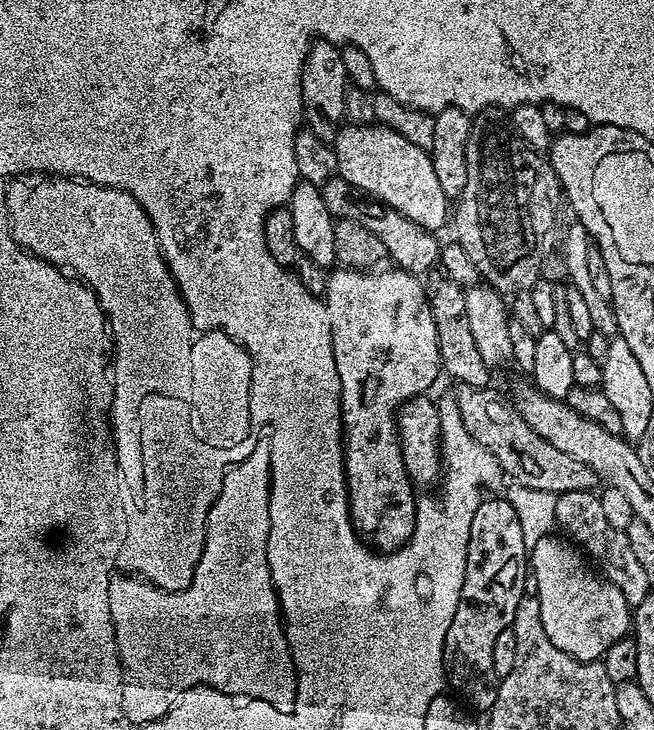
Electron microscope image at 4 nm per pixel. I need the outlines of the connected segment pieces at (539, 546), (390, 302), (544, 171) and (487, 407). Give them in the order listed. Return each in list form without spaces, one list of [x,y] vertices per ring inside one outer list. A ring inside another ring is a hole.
[[[549,534],[538,538],[538,542],[530,550],[530,575],[536,580],[536,597],[542,610],[542,626],[546,626],[546,638],[550,638],[550,642],[554,642],[558,650],[566,650],[570,658],[578,658],[582,662],[600,660],[606,650],[614,646],[614,642],[629,635],[634,624],[634,612],[626,598],[622,598],[622,590],[605,580],[585,559],[581,549],[569,543],[563,535]]]
[[[340,266],[329,271],[327,276],[328,285],[322,291],[322,299],[330,314],[334,366],[338,366],[348,513],[357,533],[373,549],[387,554],[408,542],[414,530],[418,499],[414,481],[404,465],[400,435],[396,429],[396,413],[408,400],[425,395],[429,391],[428,387],[442,376],[438,330],[434,330],[434,314],[430,314],[428,293],[419,275],[412,275],[395,266],[383,270]]]
[[[486,108],[472,120],[470,126],[470,138],[466,138],[466,186],[462,190],[462,194],[454,204],[454,224],[456,220],[456,236],[455,239],[462,246],[462,250],[466,250],[468,262],[471,267],[481,275],[479,276],[489,287],[494,288],[497,292],[508,296],[516,295],[517,292],[531,291],[533,285],[537,283],[543,275],[543,260],[544,256],[538,254],[532,256],[536,252],[536,247],[539,246],[540,240],[544,240],[552,232],[552,227],[556,224],[556,211],[560,208],[560,200],[562,204],[562,189],[560,180],[554,174],[551,164],[541,153],[528,147],[512,130],[507,123],[504,124],[500,120],[495,120],[498,116],[497,109]]]
[[[456,384],[454,399],[458,406],[458,414],[462,414],[462,423],[466,426],[470,438],[482,442],[482,446],[486,446],[486,450],[490,450],[490,454],[498,458],[505,477],[530,490],[542,490],[553,494],[574,490],[593,491],[598,484],[594,470],[586,466],[586,462],[578,462],[578,458],[562,454],[562,450],[550,446],[550,442],[534,434],[534,430],[526,426],[526,422],[515,407],[509,401],[507,404],[494,388],[492,386],[475,388]]]

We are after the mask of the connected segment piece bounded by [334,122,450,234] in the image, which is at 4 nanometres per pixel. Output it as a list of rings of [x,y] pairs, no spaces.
[[[369,122],[369,124],[345,123],[336,133],[334,141],[336,153],[336,171],[339,179],[345,180],[357,193],[373,200],[379,200],[387,208],[398,210],[410,222],[418,222],[427,232],[439,233],[439,228],[450,220],[450,198],[442,194],[442,186],[438,186],[438,178],[434,175],[434,162],[431,155],[423,152],[414,142],[402,138],[398,130],[390,130],[384,124]]]

